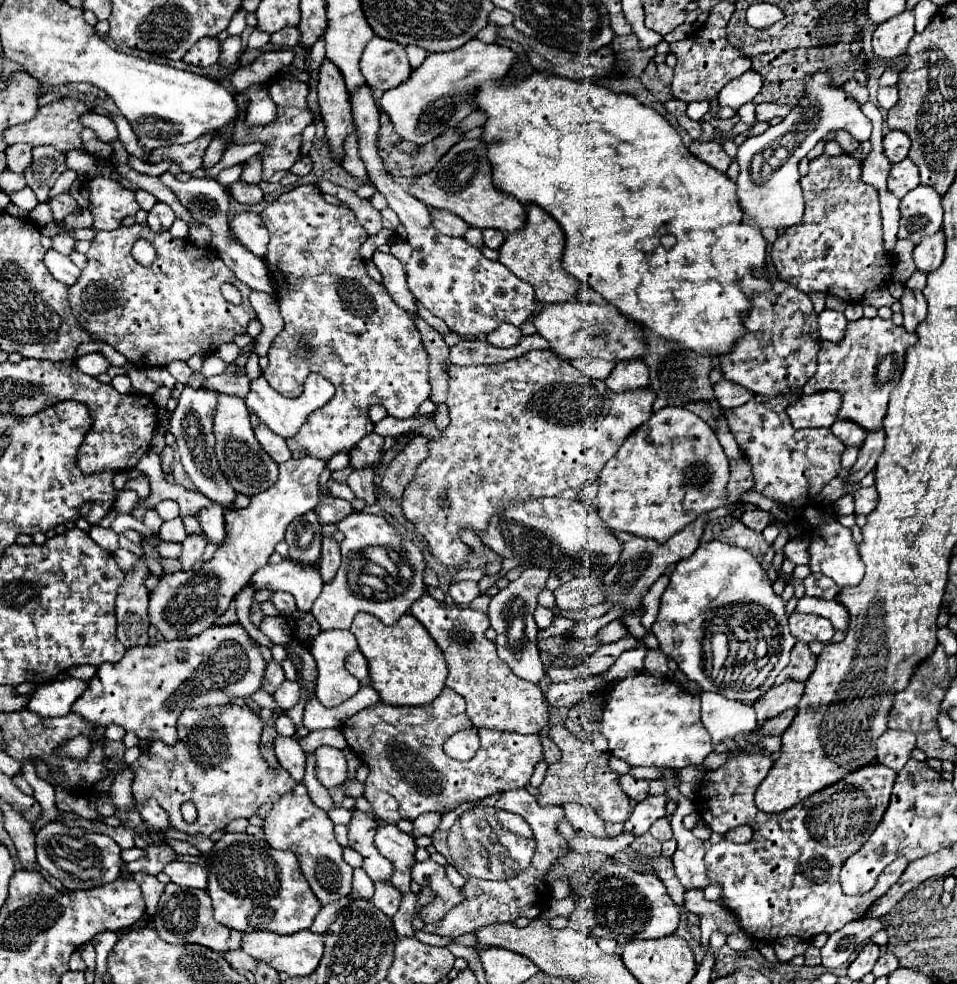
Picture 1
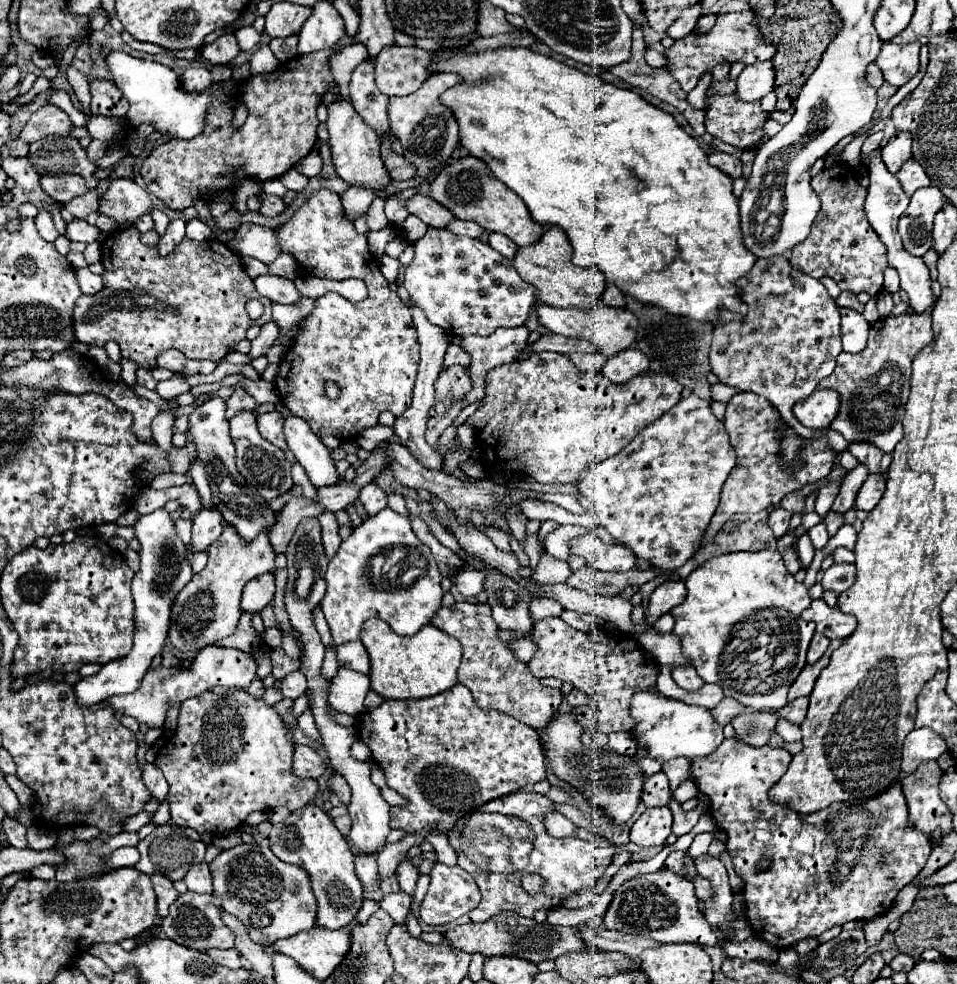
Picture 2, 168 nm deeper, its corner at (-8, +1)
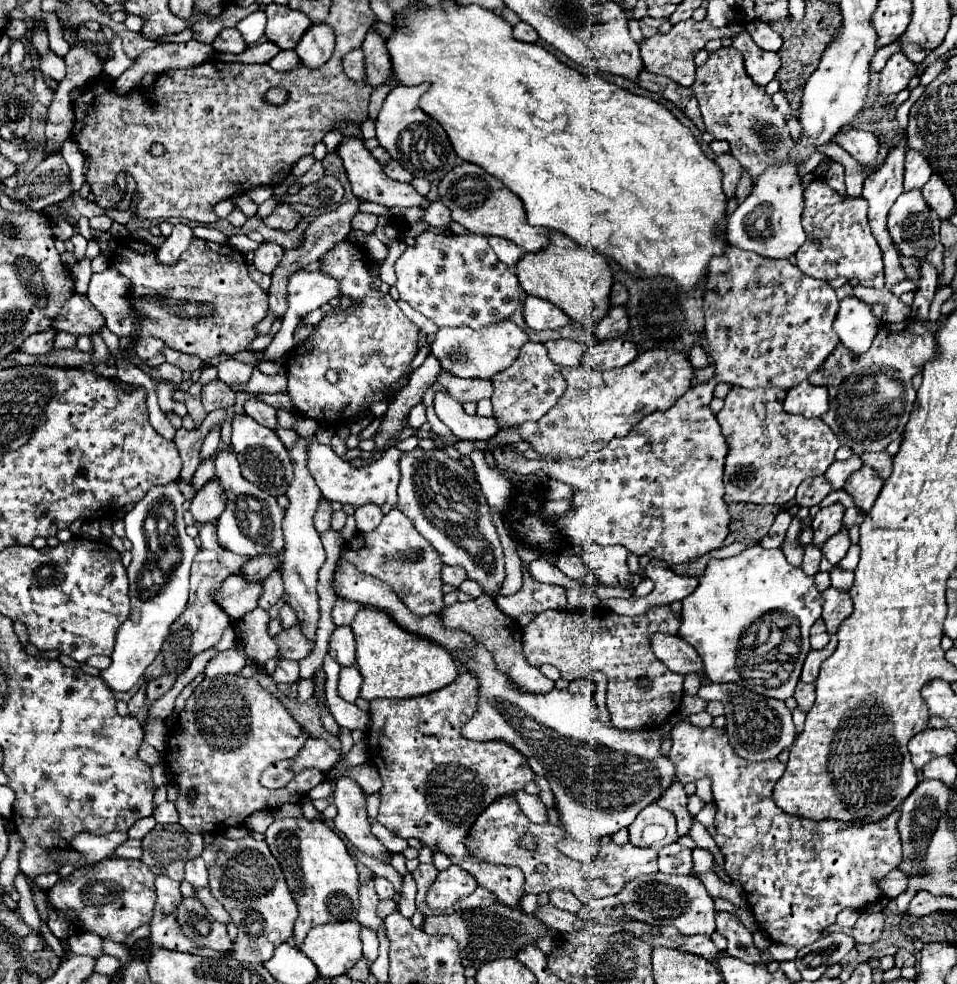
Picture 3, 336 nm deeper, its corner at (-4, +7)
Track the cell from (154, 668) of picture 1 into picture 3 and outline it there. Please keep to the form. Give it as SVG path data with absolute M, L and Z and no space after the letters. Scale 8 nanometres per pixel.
M235 648L217 652L205 666L203 674L213 678L213 676L225 676L225 674L239 674L245 666L243 654L239 654Z

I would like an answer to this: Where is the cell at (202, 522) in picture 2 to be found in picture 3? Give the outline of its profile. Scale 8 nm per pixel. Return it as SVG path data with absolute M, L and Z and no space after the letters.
M211 480L201 490L197 490L195 498L191 500L191 514L197 520L197 526L203 526L217 520L221 510L225 510L225 494L219 482Z

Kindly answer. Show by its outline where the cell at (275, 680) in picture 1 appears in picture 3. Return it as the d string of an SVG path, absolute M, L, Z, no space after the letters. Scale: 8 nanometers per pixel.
M293 626L289 630L283 630L275 636L277 648L279 648L279 656L287 658L287 660L301 660L309 654L309 644L305 638L301 638L301 630L299 626Z

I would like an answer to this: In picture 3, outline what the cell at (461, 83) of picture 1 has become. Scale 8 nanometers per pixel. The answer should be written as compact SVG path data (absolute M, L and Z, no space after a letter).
M429 82L417 84L417 86L401 84L393 88L389 96L385 98L385 104L377 118L377 138L379 138L379 144L391 154L391 158L401 162L403 168L409 170L415 178L427 176L429 182L439 182L457 164L457 156L441 124L419 108L419 98L427 88L429 88Z

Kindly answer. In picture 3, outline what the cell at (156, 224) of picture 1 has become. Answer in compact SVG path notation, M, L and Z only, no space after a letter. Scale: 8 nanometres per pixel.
M175 224L171 236L165 238L165 242L157 248L157 260L161 264L175 264L179 256L187 250L193 234L187 224Z

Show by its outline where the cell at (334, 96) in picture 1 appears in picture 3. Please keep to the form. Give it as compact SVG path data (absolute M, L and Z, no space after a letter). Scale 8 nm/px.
M343 136L343 140L339 142L337 146L337 154L339 158L343 160L343 166L345 166L345 172L347 172L347 178L351 182L351 190L355 196L367 200L367 202L377 202L377 204L383 204L383 206L399 206L399 208L427 208L431 202L421 196L411 184L407 182L393 182L379 166L377 158L373 158L371 150L365 146L365 142L361 138L355 138L355 136Z

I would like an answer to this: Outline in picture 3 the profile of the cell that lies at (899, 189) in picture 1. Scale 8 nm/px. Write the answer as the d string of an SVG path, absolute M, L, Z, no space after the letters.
M907 150L905 156L905 192L913 190L913 188L923 188L929 178L931 178L931 166L925 162L925 158L921 154L917 154L915 150Z

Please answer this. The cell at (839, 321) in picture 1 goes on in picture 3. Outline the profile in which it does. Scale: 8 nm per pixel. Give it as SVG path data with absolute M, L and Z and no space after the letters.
M843 298L833 330L839 334L841 344L855 354L869 350L881 322L871 314L869 306L859 298Z

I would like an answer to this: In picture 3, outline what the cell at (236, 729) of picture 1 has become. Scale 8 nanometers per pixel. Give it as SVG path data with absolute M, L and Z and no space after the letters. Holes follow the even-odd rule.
M237 674L205 678L187 698L185 708L179 712L177 726L173 734L167 738L167 746L163 752L169 774L179 788L179 796L175 800L175 808L179 812L179 824L187 832L197 832L197 834L221 832L231 826L241 826L251 812L275 810L287 802L293 804L301 802L311 788L315 788L321 780L325 780L325 776L321 776L323 774L321 770L315 768L305 770L297 774L287 786L277 790L263 788L259 778L261 772L267 768L267 764L275 760L293 758L293 754L297 754L297 750L303 746L305 738L307 734L303 734L301 726L291 718L291 714L283 708L283 704L273 694L263 690L255 678L243 678ZM189 788L195 788L197 792L197 798L193 802L187 802Z

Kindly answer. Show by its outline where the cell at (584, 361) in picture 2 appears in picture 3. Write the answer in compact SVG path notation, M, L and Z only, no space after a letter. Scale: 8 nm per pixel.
M549 340L545 346L549 350L549 358L555 364L563 364L563 366L579 366L581 356L585 354L585 350L589 350L587 344L571 342L571 340Z

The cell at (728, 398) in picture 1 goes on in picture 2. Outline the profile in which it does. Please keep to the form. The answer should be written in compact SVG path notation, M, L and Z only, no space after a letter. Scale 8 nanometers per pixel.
M713 384L713 386L711 386L711 398L713 398L713 400L719 400L719 402L725 402L725 404L731 400L731 396L733 396L735 392L737 392L735 388L725 386L725 384Z

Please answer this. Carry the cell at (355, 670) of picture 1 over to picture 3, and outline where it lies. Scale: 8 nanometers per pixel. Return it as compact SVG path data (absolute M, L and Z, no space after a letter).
M339 626L333 630L329 654L339 666L355 666L355 638L351 626Z

